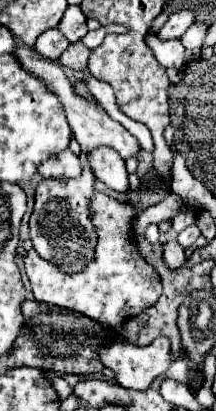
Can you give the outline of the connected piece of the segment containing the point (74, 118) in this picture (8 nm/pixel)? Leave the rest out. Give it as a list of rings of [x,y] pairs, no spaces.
[[[24,45],[16,49],[16,59],[18,59],[18,63],[22,63],[22,67],[24,67],[26,71],[30,71],[30,75],[40,77],[42,83],[46,83],[46,87],[50,87],[50,91],[58,97],[58,101],[60,101],[60,105],[62,105],[62,109],[64,109],[66,121],[68,121],[68,125],[70,125],[70,129],[72,129],[72,135],[76,137],[76,141],[80,143],[80,147],[82,147],[84,151],[90,153],[92,149],[96,149],[96,147],[100,147],[100,145],[108,145],[108,147],[116,149],[124,159],[128,159],[130,155],[136,155],[136,153],[138,153],[138,141],[136,141],[136,137],[132,137],[132,135],[130,135],[118,121],[114,121],[100,105],[94,105],[94,103],[82,99],[80,95],[76,95],[72,83],[68,81],[68,77],[66,77],[66,73],[62,71],[60,65],[56,65],[56,63],[44,59],[44,57],[40,57],[34,49],[24,47]]]

